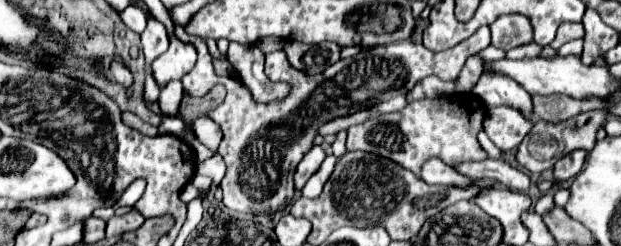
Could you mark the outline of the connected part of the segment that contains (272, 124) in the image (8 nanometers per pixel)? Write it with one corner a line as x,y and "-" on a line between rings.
176,26
176,36
182,42
194,44
198,50
198,62
194,70
186,74
186,78
182,78
184,90
190,96
202,96
210,92
210,88
216,84
224,84
228,90
226,100
208,116
214,122
218,122
224,132
222,144
218,148
228,166
226,176
220,184
224,192
222,202
230,210
244,214
270,214
276,210
284,210
292,202
294,196
292,178
296,166
304,158
304,154
314,146
314,138
318,136
320,126
340,116
348,116
348,108
356,112
360,108
368,108
372,104
388,100
394,94
402,94
402,88
412,90
424,76
436,74
442,80
456,78
468,56
490,46
490,28
482,26
468,40
442,52
428,50
422,42
414,40
394,42
390,46
378,46
366,50
364,54
358,56
360,60
356,58
340,60
336,66
328,68
322,74
304,74
302,70
292,68
286,58
286,52
278,50
266,54
266,74
272,82
290,84
290,92
280,102
256,104
242,80
234,76
214,74
212,56
208,48
202,46
204,44
202,38
186,34
182,26

